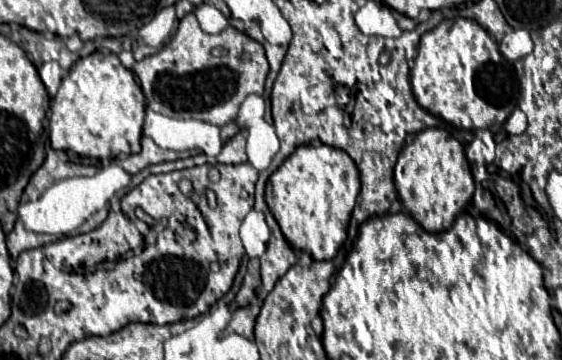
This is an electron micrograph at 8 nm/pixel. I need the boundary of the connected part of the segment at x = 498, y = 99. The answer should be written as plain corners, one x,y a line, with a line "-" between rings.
468,18
442,20
420,38
410,84
424,110
464,130
486,128
498,132
520,98
512,64
504,64
494,38
478,22

